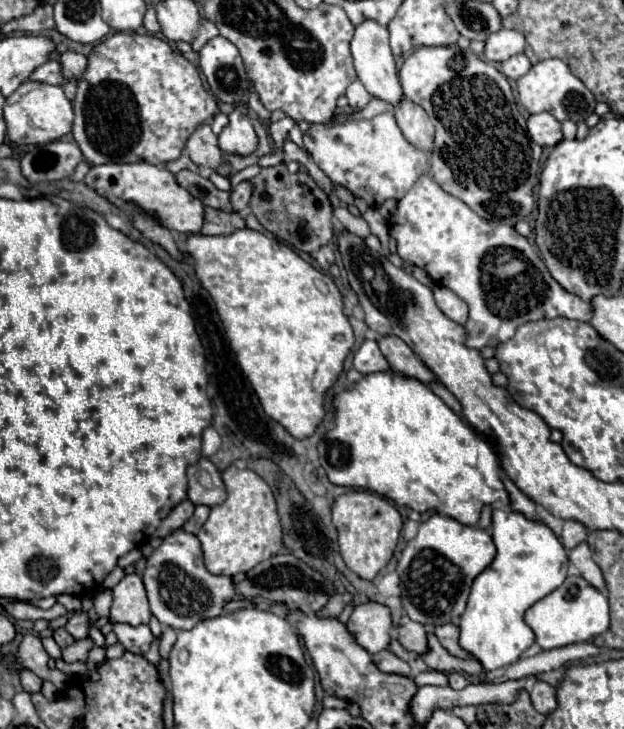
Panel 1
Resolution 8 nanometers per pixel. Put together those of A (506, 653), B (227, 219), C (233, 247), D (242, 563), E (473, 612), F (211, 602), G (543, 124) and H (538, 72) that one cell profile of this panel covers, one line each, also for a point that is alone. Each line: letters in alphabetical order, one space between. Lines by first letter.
A E
B
C
D
F
G
H

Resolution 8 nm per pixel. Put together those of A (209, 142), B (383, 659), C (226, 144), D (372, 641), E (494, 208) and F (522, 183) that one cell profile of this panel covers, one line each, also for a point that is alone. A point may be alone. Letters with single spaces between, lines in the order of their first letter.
A
B
C
D
E F

